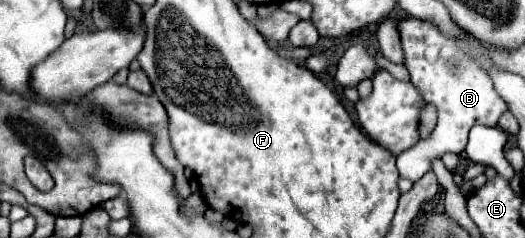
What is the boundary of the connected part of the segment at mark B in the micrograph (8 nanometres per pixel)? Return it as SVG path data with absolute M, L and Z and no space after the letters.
M405 17L397 21L401 45L405 51L405 67L409 69L411 83L419 87L423 101L433 103L439 113L439 123L433 131L433 135L425 141L415 143L415 147L409 147L397 157L397 169L399 175L417 181L427 171L431 171L431 159L441 157L443 153L463 153L467 145L467 135L473 125L487 125L495 127L499 117L507 111L507 103L495 93L495 87L491 83L491 77L479 67L477 61L473 61L469 55L465 55L461 49L457 49L457 43L453 39L447 39L433 23Z

